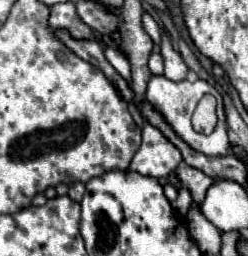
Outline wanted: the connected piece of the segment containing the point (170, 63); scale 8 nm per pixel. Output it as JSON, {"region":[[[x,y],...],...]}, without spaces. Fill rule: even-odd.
{"region":[[[163,34],[163,42],[161,42],[161,56],[163,56],[163,62],[165,62],[165,76],[173,82],[179,82],[187,76],[187,66],[181,58],[181,54],[171,46],[169,42],[169,36]]]}

